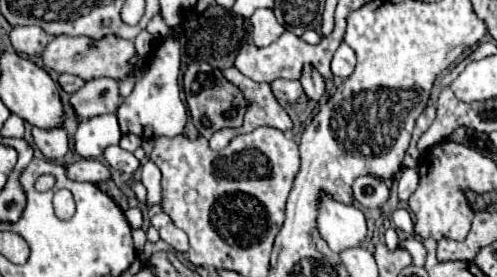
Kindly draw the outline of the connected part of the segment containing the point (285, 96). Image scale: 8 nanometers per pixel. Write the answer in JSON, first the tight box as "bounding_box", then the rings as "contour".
{"bounding_box":[271,79,303,105],"contour":[[[279,79],[279,81],[271,83],[271,89],[273,89],[275,99],[281,105],[293,103],[293,101],[297,101],[303,95],[303,87],[301,87],[299,81],[283,81],[283,79]]]}

